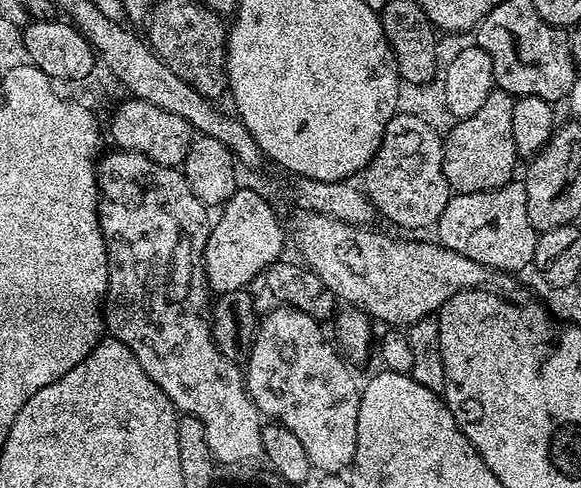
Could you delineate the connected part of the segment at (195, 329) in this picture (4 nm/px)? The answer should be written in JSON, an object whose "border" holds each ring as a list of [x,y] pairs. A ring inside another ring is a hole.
{"border":[[[117,149],[115,153],[105,153],[98,163],[100,200],[98,212],[100,213],[102,236],[104,237],[106,252],[108,253],[108,292],[106,295],[106,305],[103,307],[107,333],[111,337],[117,338],[122,344],[126,344],[126,348],[130,348],[130,352],[134,352],[134,356],[138,356],[138,364],[142,364],[142,369],[146,372],[146,376],[150,376],[150,380],[154,380],[154,384],[158,384],[158,388],[162,388],[162,392],[166,392],[166,396],[176,406],[177,411],[181,415],[196,418],[204,426],[206,440],[208,441],[208,451],[212,453],[213,459],[221,467],[240,468],[245,464],[252,464],[256,457],[259,459],[264,453],[264,445],[262,444],[262,432],[264,431],[262,415],[260,409],[256,407],[254,400],[247,392],[241,367],[237,363],[231,362],[229,358],[224,357],[219,348],[216,347],[215,340],[212,339],[210,298],[208,302],[210,291],[208,279],[204,276],[204,249],[206,248],[206,240],[210,233],[209,207],[205,206],[202,200],[198,200],[198,196],[194,196],[190,184],[177,167],[163,166],[146,156],[135,154],[129,150]]]}

